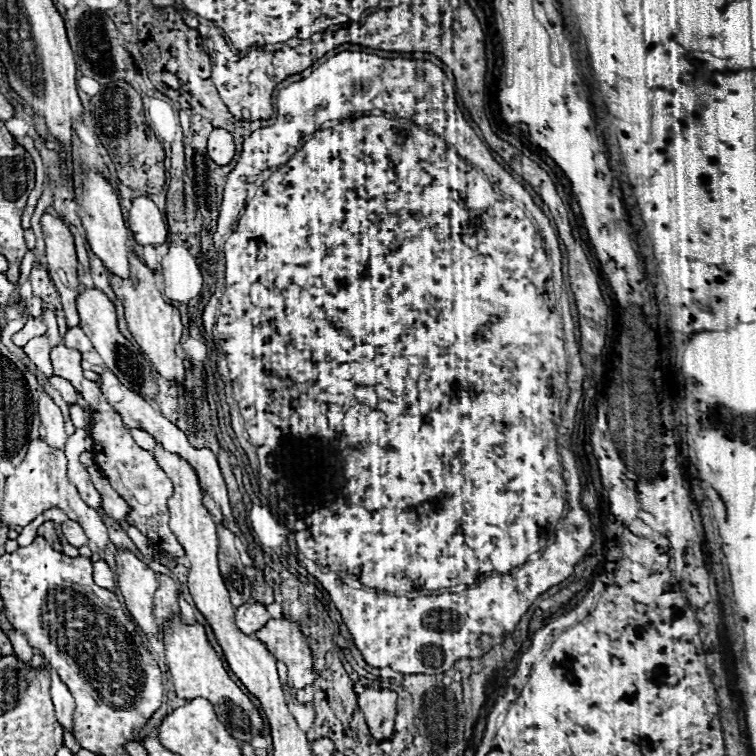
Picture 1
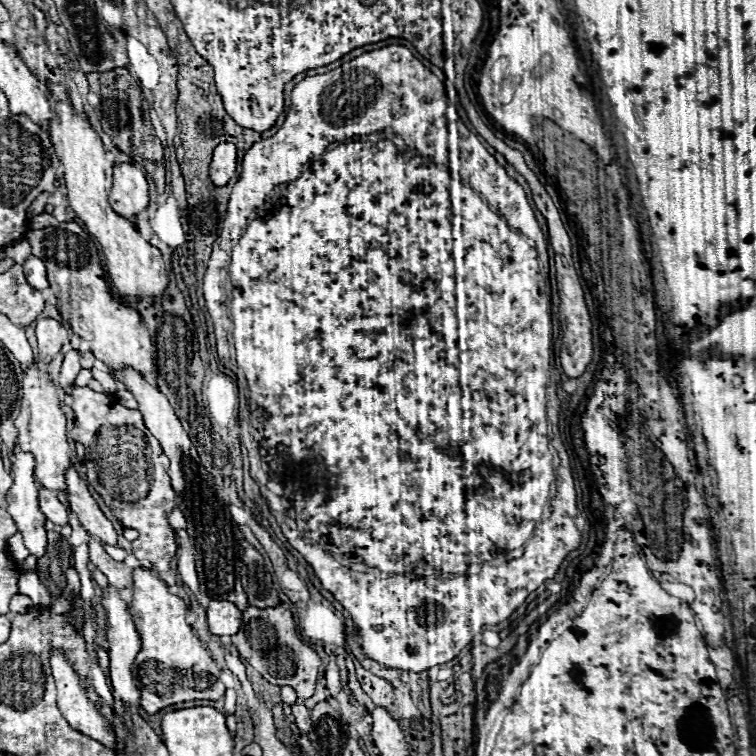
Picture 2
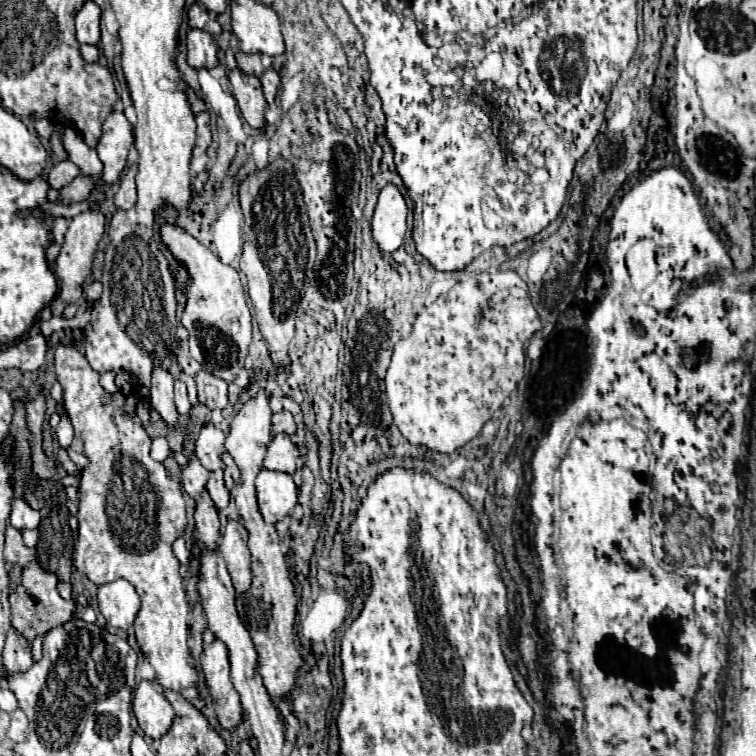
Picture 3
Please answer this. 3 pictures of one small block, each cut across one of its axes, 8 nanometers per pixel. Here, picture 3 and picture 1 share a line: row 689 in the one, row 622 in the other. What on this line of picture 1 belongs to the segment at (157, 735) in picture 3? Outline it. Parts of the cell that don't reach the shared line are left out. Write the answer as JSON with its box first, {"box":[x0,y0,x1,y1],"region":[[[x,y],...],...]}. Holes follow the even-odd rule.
{"box":[116,550,162,638],"region":[[[116,550],[116,574],[118,588],[122,590],[126,608],[130,610],[134,622],[146,632],[162,638],[162,628],[154,622],[152,616],[152,596],[158,588],[156,574],[138,560],[130,550]]]}

